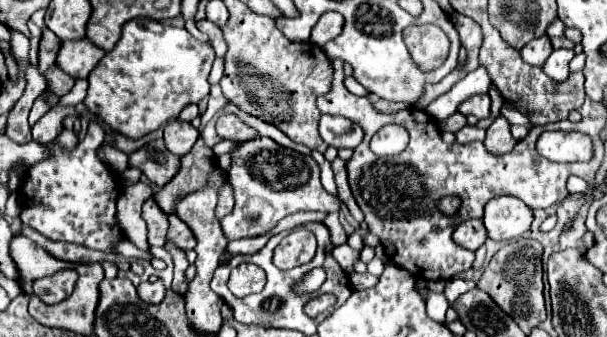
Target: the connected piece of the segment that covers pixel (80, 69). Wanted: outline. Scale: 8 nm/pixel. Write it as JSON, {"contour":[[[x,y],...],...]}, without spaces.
{"contour":[[[89,38],[77,42],[63,42],[57,56],[57,66],[73,78],[87,78],[103,56],[105,50],[89,42]]]}

